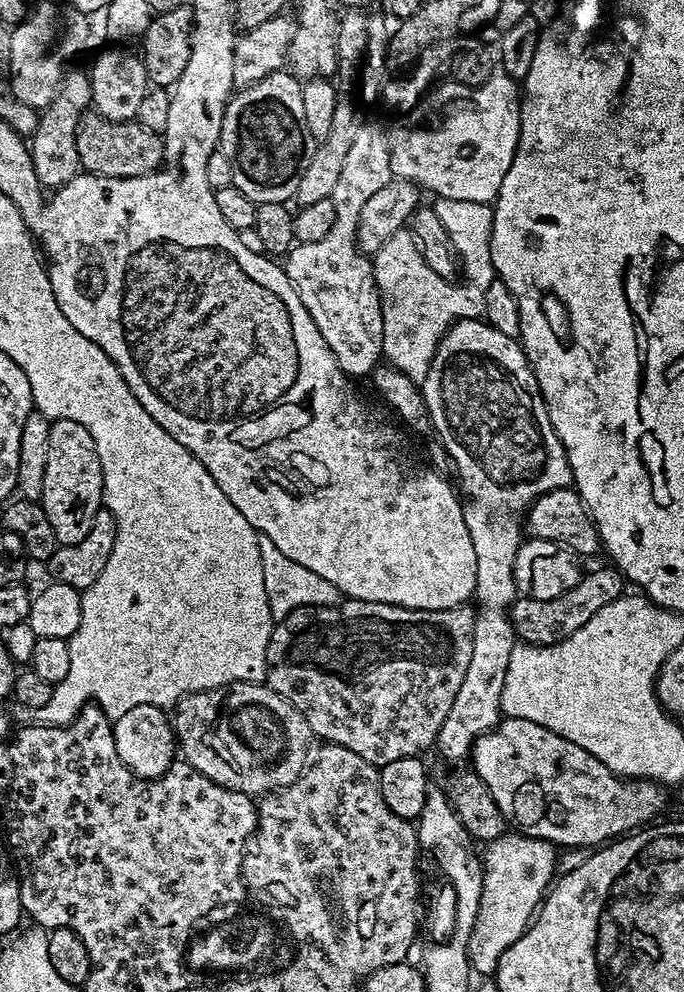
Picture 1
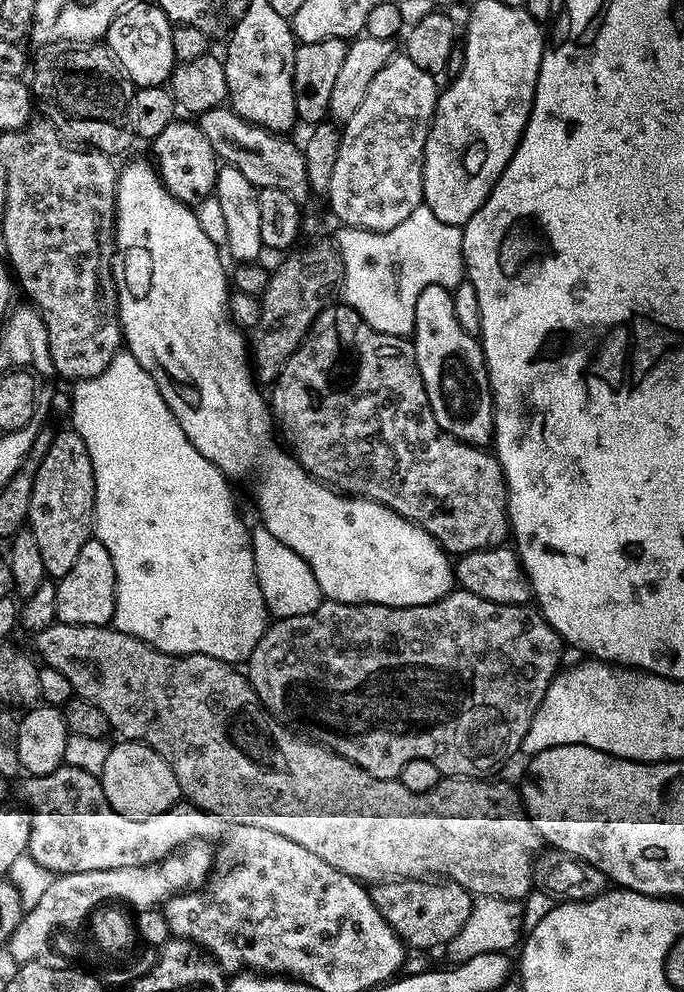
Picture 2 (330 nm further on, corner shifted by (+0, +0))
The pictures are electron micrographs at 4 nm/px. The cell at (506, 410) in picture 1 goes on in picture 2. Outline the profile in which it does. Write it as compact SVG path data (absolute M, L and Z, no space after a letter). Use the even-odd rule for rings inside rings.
M435 284L426 286L426 290L418 294L418 306L414 306L414 330L410 339L438 426L468 444L487 445L487 440L489 443L494 433L492 387L488 381L488 367L484 364L484 349L477 337L462 330L454 315L454 302L449 289Z

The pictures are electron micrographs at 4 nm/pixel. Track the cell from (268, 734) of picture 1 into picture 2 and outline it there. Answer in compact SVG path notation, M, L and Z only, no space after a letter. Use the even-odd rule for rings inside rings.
M54 623L49 628L43 628L40 632L35 633L31 637L32 644L36 647L35 655L39 657L41 661L47 667L53 668L54 670L60 671L63 676L70 681L73 693L79 699L85 700L86 702L94 702L94 706L98 706L98 710L102 710L102 714L106 714L108 719L108 727L113 733L121 732L123 739L128 742L139 742L141 744L149 744L154 752L157 752L162 760L168 763L169 768L174 770L174 778L176 779L176 787L182 793L189 805L195 806L200 809L201 812L209 812L210 814L218 814L224 820L227 820L234 824L245 824L246 826L262 826L262 830L274 830L274 834L282 834L282 838L290 838L290 842L298 842L298 846L306 846L306 850L310 850L318 858L322 858L322 862L328 863L330 866L334 866L334 870L342 870L342 874L350 874L350 878L359 880L368 886L375 886L378 884L386 884L389 882L395 882L397 880L422 880L425 878L443 878L444 880L453 880L458 886L462 886L466 891L471 892L473 897L478 896L493 896L494 898L506 898L507 900L519 900L523 901L525 896L528 895L534 888L532 882L532 863L536 860L538 853L542 848L542 841L540 836L536 832L536 827L532 825L532 819L528 817L528 813L524 811L524 802L519 791L516 792L508 784L491 784L488 778L444 778L441 779L440 783L437 784L434 790L429 792L411 792L406 790L406 786L400 784L399 779L394 780L383 780L382 778L374 778L366 770L362 770L354 762L350 762L346 758L342 758L336 752L331 752L329 748L323 748L320 744L317 744L307 738L301 738L299 735L293 733L291 728L284 727L279 720L274 719L269 712L266 710L266 706L258 698L258 694L252 688L252 684L248 680L247 675L239 667L228 664L224 660L218 658L210 658L206 654L190 654L189 656L173 656L171 652L159 652L154 646L150 646L146 642L142 642L136 636L131 636L125 632L120 632L115 626L105 626L99 628L98 626L78 626L77 624L62 624Z

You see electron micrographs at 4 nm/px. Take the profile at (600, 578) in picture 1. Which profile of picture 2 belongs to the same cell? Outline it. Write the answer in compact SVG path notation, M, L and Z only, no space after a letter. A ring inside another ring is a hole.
M453 590L433 604L405 608L381 604L347 604L325 599L312 613L273 619L246 661L246 675L274 719L279 720L284 727L291 728L293 733L303 734L323 748L329 748L331 752L354 762L374 778L397 779L402 766L414 758L426 758L426 762L434 762L444 778L480 778L488 774L491 768L498 767L503 760L520 752L522 738L526 738L526 730L530 730L530 722L546 694L548 684L561 667L560 655L564 651L566 645L561 636L554 626L550 626L550 622L546 622L540 609L531 603L499 604L463 590Z

